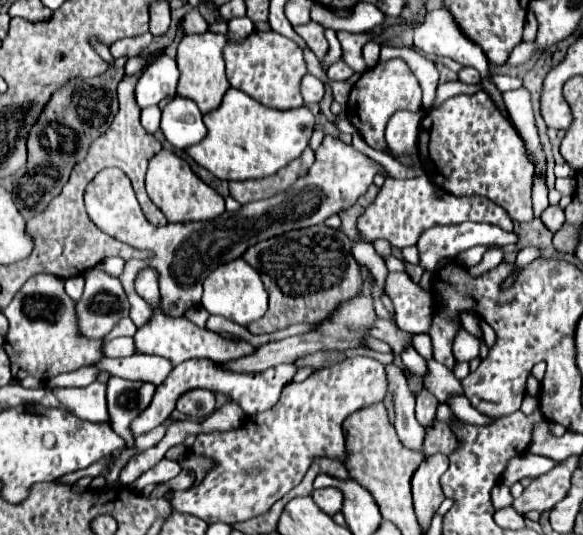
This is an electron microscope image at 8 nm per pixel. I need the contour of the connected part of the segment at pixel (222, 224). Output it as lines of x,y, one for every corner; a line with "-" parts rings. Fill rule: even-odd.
325,136
315,152
315,164
303,178
299,178
289,190
281,194
245,204
235,214
223,212
221,216
207,222
177,222
177,224
169,222
157,228
147,222
133,194
129,178
119,168
105,168
89,182
85,190
85,206
91,220
105,234
111,234
113,238
127,242
135,248
153,252
153,258
149,260
125,262
125,270
119,278
129,296
131,306
129,317
137,326
143,326
151,318
149,316
151,308
133,290
133,274
137,274
143,266
151,265
159,272
159,286
165,312
171,312
173,316
183,316
189,308
201,302
201,286
203,280
209,276
211,268
217,268
219,264
243,256
243,252
249,246
261,242
263,238
277,236
293,228
297,230
325,222
329,216
351,208
373,184
373,176
377,172
385,174
377,162
365,158
351,144
345,144
333,136

